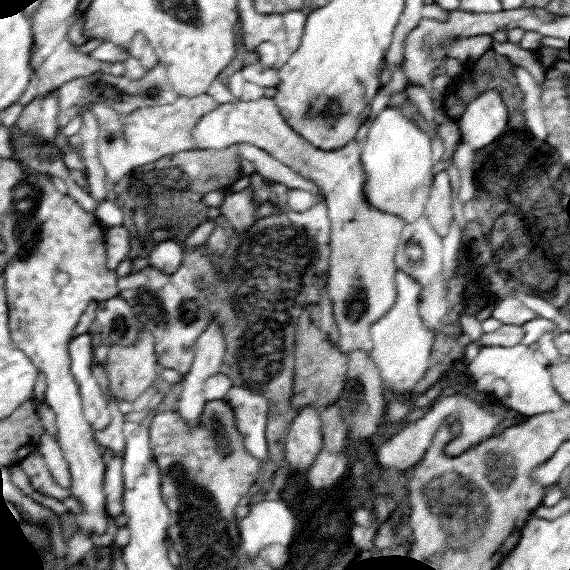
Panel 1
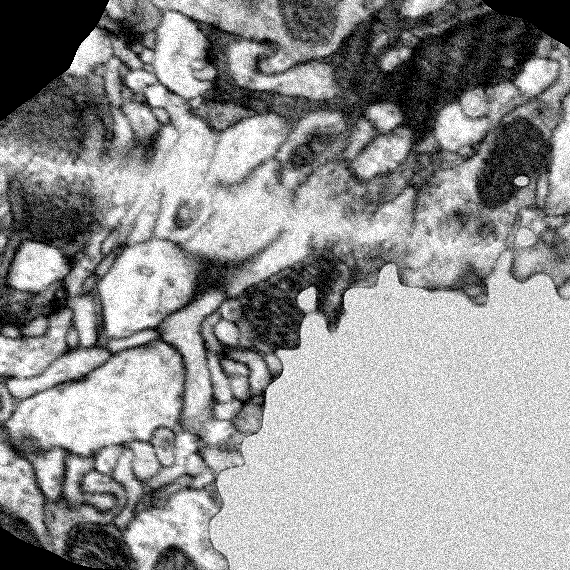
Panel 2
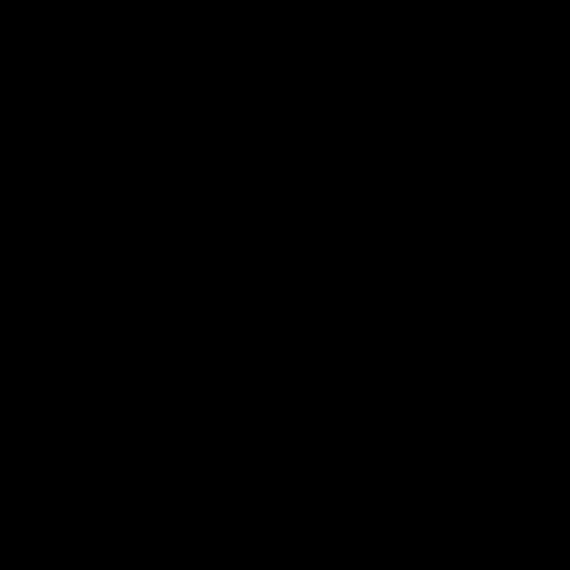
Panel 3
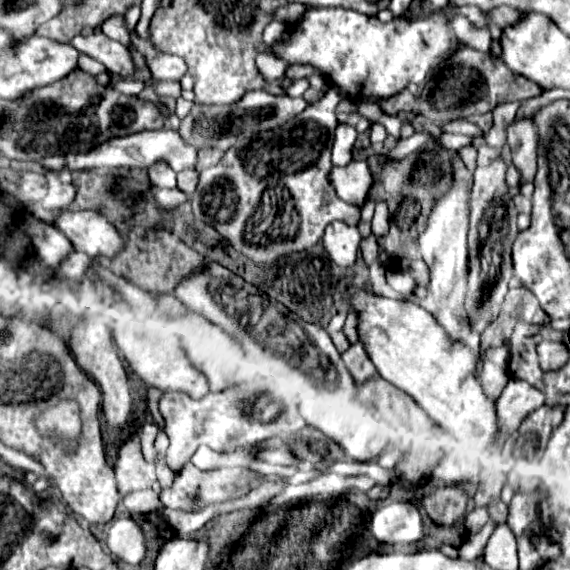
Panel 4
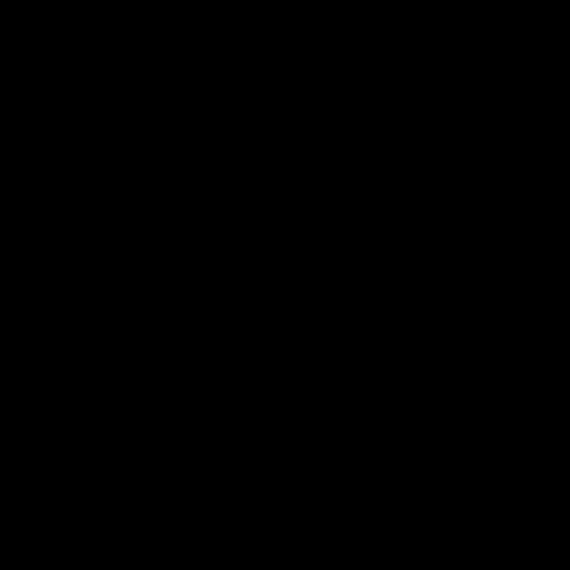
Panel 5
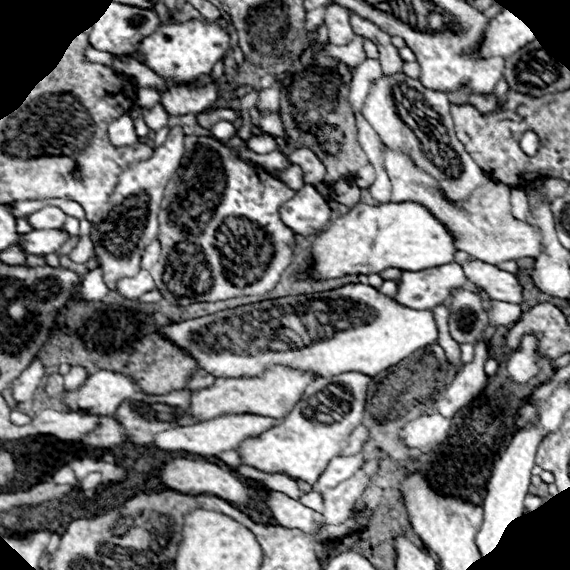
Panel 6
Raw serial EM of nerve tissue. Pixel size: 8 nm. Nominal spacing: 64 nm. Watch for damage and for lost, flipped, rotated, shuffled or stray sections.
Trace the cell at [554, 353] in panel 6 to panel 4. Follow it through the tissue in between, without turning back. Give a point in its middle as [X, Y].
[447, 504]

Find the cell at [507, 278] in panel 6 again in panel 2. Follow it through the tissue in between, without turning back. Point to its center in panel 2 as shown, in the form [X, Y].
[22, 356]

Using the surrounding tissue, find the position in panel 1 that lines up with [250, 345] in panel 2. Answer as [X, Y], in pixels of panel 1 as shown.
[277, 212]

